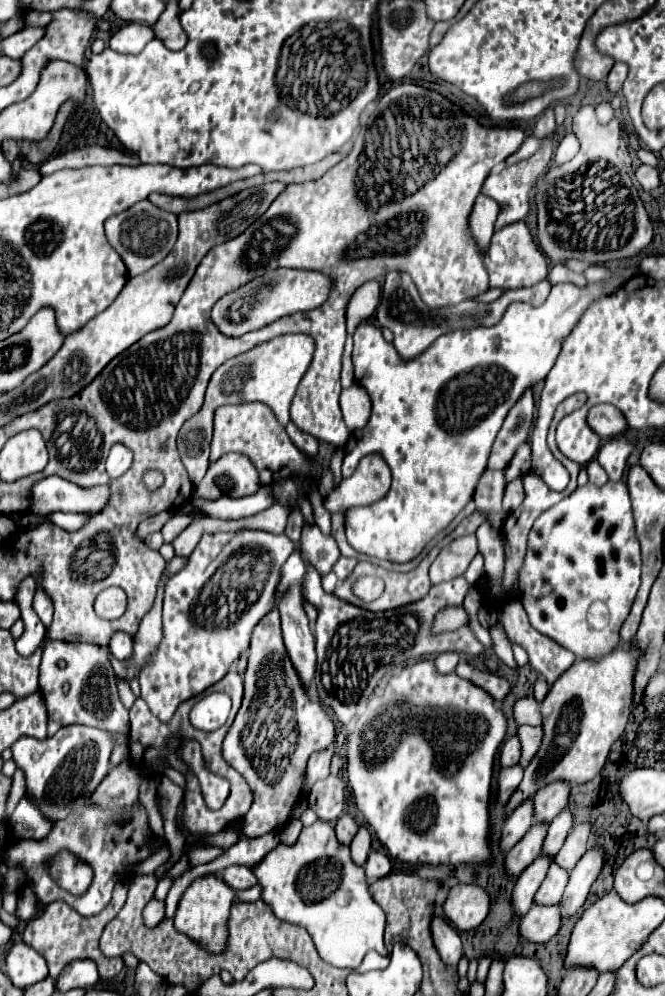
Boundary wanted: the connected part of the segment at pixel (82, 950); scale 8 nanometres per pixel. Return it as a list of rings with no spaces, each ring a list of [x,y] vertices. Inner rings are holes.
[[[117,885],[115,893],[113,893],[113,899],[103,909],[103,913],[91,917],[83,917],[71,907],[67,907],[63,901],[55,901],[51,905],[47,905],[41,915],[37,915],[31,921],[27,921],[27,927],[25,927],[25,933],[23,933],[23,941],[27,945],[31,945],[33,949],[37,949],[47,959],[51,975],[59,975],[63,971],[63,967],[69,961],[73,961],[73,959],[89,957],[89,959],[93,959],[97,963],[101,979],[111,979],[123,969],[123,959],[121,957],[105,957],[101,953],[101,949],[99,949],[99,939],[101,939],[101,933],[103,933],[105,925],[111,919],[115,919],[117,913],[121,911],[125,899],[127,899],[127,885]]]

